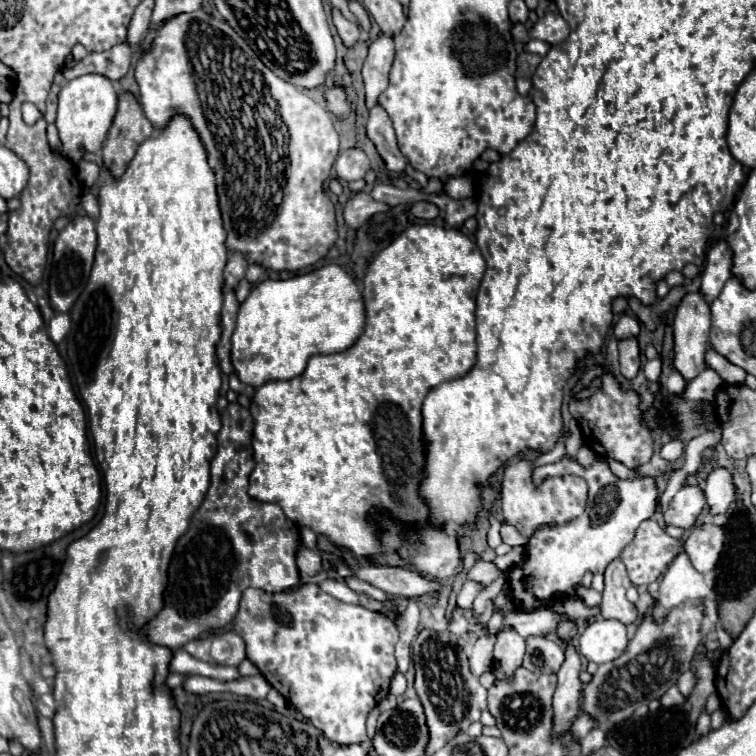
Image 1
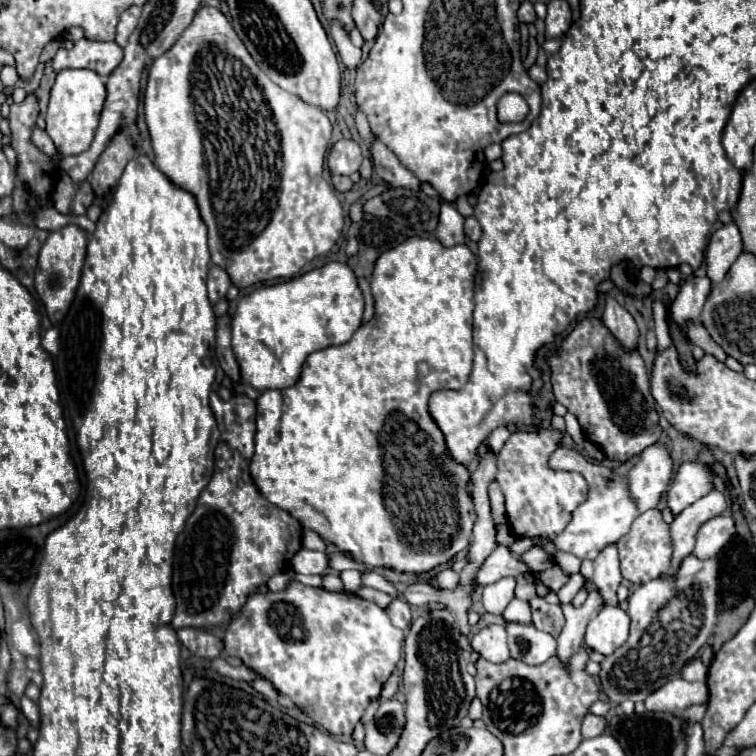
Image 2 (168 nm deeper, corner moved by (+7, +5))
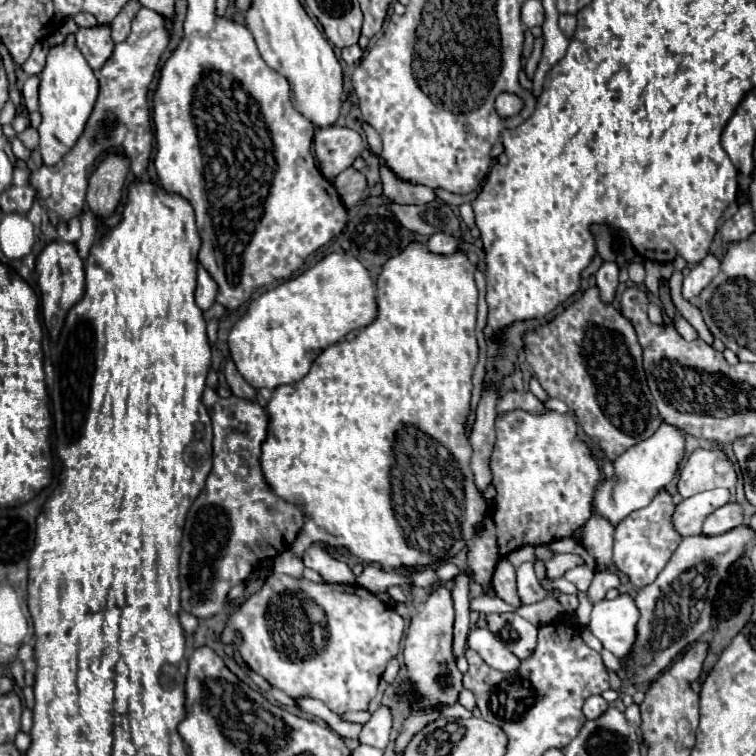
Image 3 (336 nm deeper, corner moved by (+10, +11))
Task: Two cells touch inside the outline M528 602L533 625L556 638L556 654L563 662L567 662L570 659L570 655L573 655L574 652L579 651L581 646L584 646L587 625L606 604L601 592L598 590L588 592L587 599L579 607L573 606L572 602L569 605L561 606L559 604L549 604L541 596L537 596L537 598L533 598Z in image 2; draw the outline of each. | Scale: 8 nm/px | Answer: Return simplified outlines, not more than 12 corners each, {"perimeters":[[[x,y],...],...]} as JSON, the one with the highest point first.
{"perimeters":[[[598,590],[579,607],[561,605],[565,625],[556,637],[563,662],[584,646],[586,627],[606,602]],[[541,596],[528,602],[533,625],[558,637],[565,625],[561,606]]]}

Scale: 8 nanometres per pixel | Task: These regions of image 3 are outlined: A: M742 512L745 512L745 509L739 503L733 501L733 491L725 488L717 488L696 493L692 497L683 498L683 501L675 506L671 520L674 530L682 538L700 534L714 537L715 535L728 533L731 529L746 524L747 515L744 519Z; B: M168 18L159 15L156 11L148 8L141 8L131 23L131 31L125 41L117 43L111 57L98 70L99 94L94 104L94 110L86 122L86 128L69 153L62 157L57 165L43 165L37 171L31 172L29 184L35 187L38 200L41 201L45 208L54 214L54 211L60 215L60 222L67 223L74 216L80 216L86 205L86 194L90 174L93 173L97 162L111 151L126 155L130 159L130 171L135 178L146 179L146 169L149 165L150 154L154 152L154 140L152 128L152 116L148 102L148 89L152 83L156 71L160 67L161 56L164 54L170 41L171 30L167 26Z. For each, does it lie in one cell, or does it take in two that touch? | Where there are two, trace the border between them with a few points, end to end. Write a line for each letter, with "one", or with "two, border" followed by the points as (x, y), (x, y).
A: two, border (732, 501), (716, 508), (703, 521), (701, 526), (702, 533)
B: one

